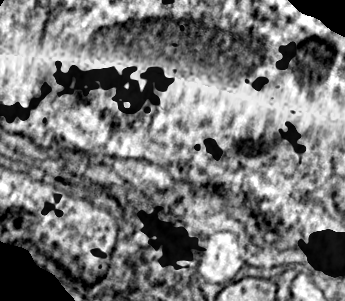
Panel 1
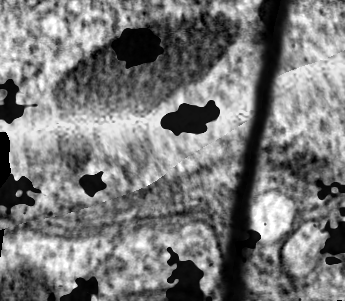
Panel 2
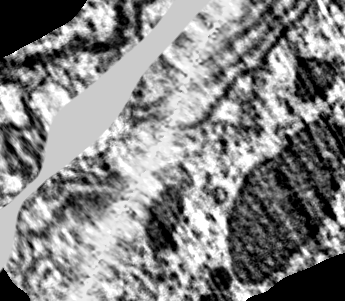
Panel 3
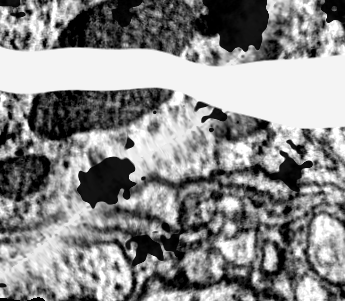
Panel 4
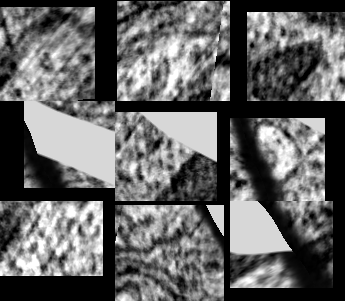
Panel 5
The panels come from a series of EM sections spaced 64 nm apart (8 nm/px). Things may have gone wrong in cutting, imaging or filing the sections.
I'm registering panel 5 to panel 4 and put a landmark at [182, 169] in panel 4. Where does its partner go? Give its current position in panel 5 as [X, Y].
[183, 241]

